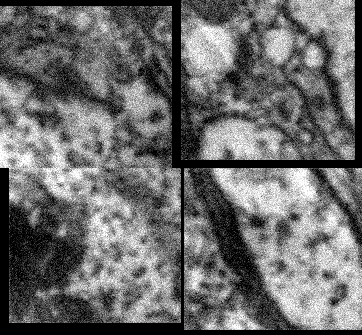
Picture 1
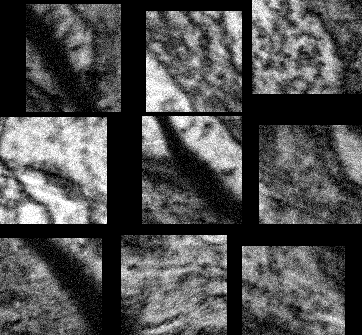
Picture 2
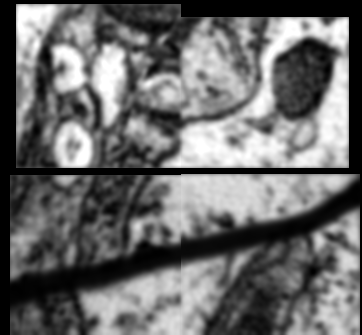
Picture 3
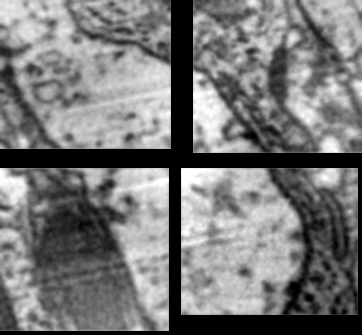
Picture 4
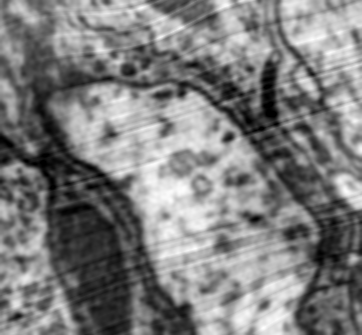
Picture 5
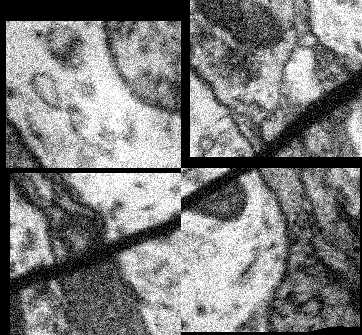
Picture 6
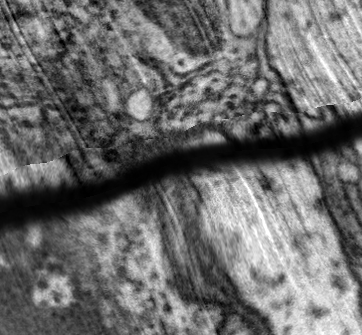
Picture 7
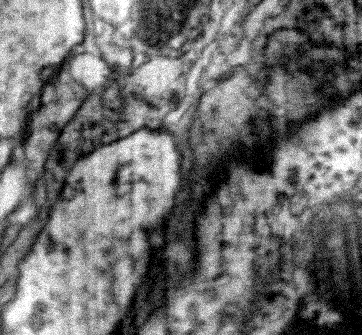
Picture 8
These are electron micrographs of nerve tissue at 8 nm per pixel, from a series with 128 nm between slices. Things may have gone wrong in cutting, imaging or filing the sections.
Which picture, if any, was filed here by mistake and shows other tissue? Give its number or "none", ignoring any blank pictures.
none

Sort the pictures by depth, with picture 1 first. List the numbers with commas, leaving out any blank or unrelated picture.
1, 8, 7, 2, 5, 4, 6, 3

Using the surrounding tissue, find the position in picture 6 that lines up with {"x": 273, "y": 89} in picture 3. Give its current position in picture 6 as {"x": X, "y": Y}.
{"x": 97, "y": 56}

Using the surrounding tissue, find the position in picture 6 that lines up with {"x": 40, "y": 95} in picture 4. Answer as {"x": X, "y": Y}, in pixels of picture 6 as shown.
{"x": 60, "y": 148}

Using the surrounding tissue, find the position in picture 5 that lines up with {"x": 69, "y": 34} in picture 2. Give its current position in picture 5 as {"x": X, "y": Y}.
{"x": 309, "y": 223}

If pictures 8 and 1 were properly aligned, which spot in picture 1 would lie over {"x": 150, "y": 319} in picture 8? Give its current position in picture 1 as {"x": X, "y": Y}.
{"x": 221, "y": 275}

